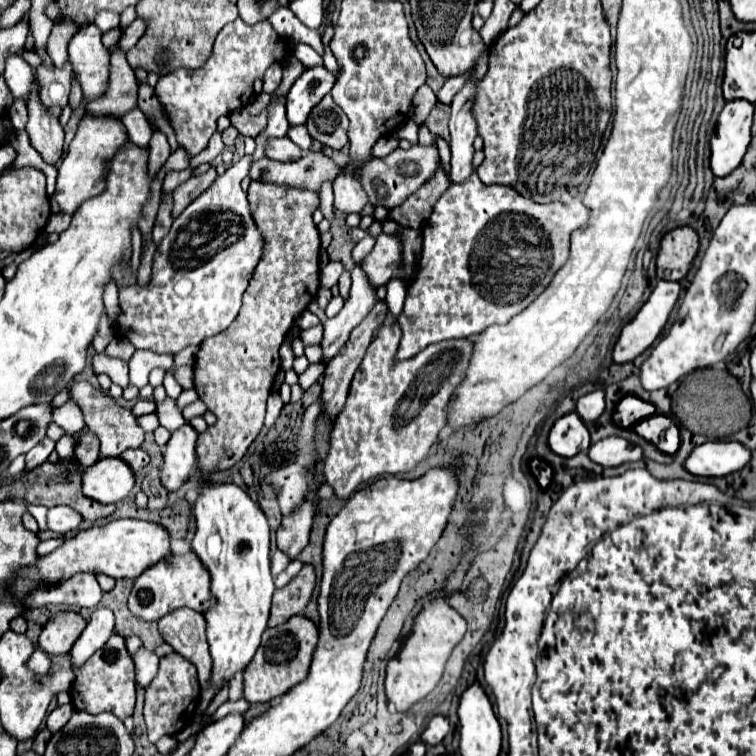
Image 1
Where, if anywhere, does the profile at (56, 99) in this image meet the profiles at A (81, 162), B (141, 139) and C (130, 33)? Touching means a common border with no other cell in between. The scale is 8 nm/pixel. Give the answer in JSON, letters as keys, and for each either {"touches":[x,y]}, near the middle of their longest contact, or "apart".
{"A":"apart","B":"apart","C":"apart"}

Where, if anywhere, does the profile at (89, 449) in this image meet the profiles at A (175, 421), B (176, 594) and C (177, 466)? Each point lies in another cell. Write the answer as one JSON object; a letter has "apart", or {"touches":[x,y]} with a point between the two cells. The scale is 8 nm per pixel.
{"A":"apart","B":"apart","C":"apart"}

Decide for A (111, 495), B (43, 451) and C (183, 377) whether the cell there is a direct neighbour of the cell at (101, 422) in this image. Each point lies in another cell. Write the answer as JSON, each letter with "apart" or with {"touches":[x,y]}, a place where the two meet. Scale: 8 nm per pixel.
{"A":{"touches":[111,456]},"B":"apart","C":"apart"}

